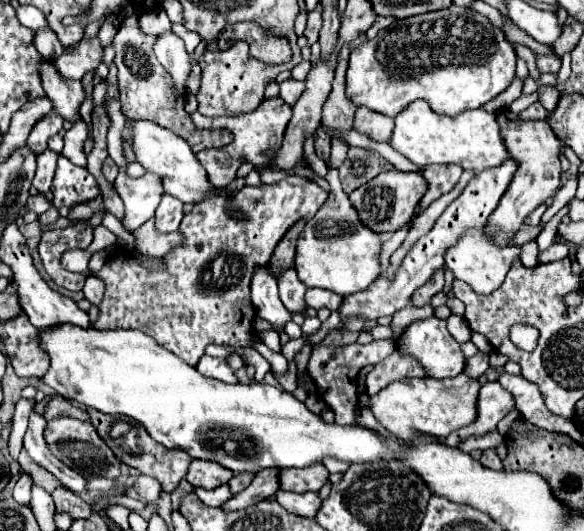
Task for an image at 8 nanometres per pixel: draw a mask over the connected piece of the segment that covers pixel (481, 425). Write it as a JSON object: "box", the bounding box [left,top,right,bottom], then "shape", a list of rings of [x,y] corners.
{"box":[445,382,513,446],"shape":[[[487,382],[479,390],[479,400],[477,400],[477,418],[465,428],[459,428],[457,432],[449,434],[445,438],[447,446],[459,446],[465,438],[469,436],[483,436],[489,434],[491,430],[497,428],[497,422],[513,408],[511,394],[503,390],[497,382]]]}

